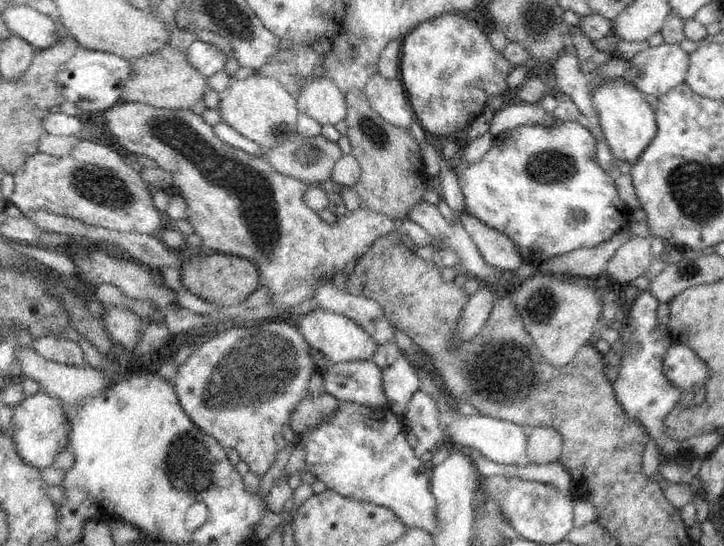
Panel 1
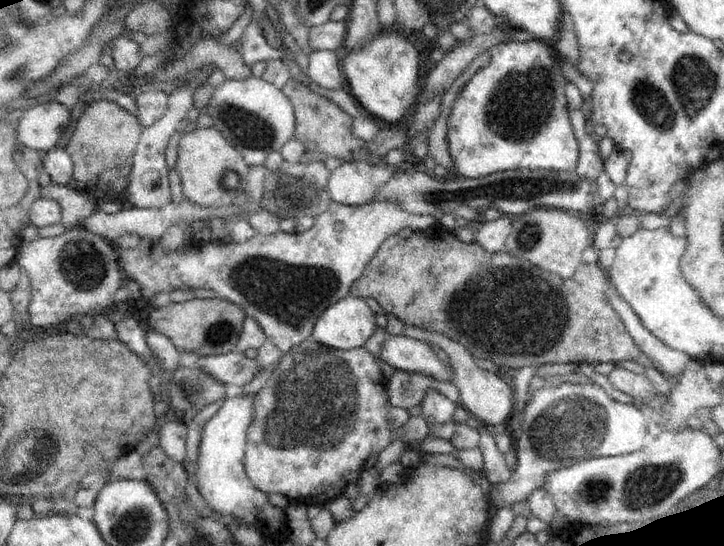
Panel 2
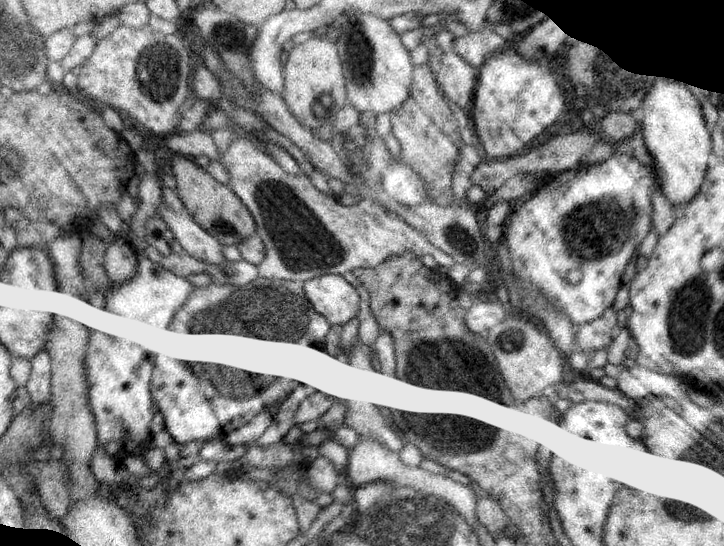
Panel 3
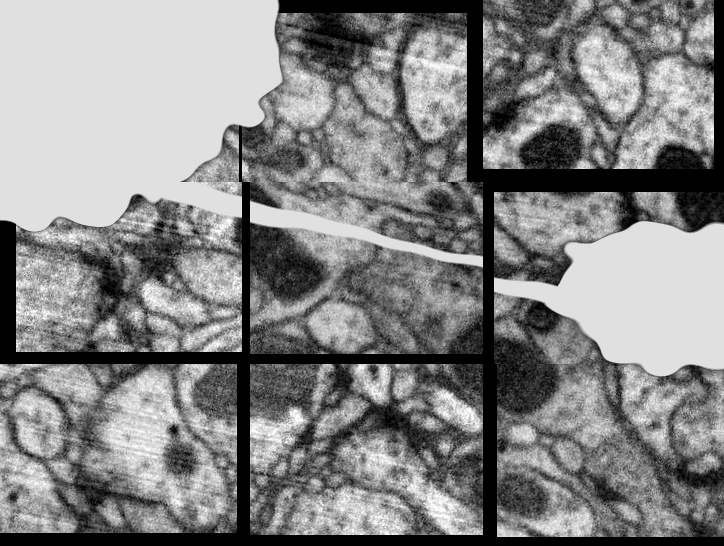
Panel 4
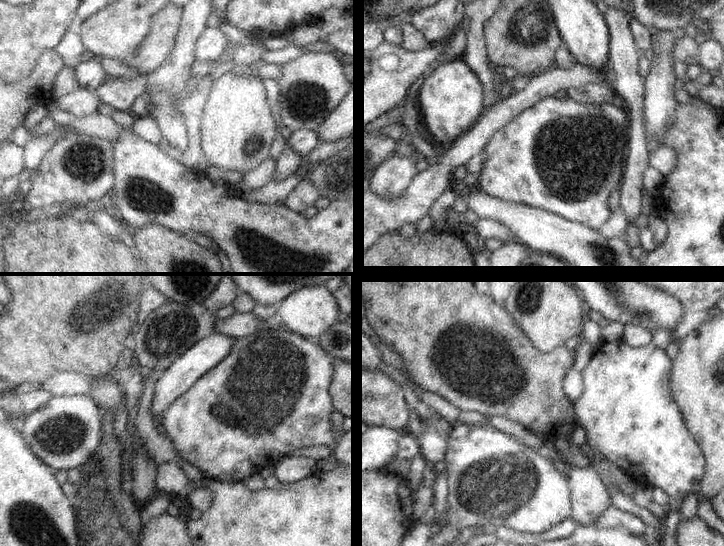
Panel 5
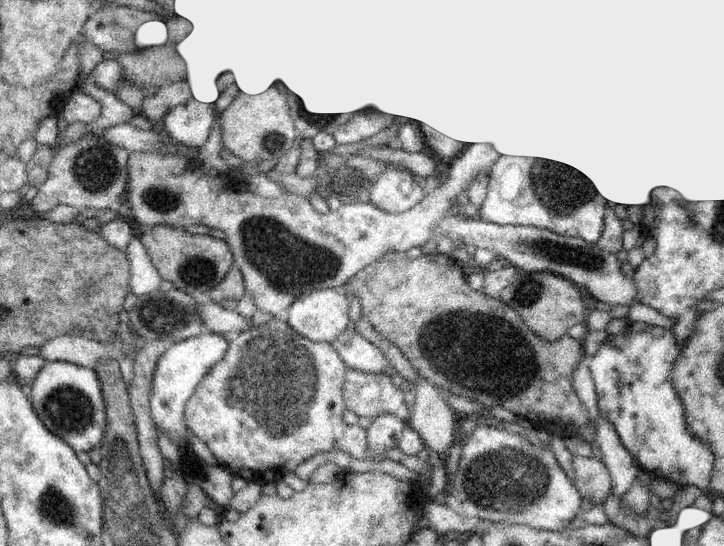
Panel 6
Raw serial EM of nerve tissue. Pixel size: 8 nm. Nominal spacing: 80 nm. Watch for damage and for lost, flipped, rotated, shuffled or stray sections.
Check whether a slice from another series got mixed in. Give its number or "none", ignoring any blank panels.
none

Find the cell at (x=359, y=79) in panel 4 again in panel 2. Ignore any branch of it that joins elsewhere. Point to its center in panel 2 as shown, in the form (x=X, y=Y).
(x=325, y=68)

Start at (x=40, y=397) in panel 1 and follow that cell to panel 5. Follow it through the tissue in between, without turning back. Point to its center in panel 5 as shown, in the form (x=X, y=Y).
(x=66, y=431)

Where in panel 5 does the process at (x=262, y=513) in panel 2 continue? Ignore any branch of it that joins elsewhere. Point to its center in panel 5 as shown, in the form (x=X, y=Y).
(x=171, y=385)

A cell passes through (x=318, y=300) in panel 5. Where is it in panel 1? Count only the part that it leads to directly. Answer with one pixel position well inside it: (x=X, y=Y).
(x=339, y=338)

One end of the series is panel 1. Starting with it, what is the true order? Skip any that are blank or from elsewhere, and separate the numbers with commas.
1, 4, 3, 2, 6, 5

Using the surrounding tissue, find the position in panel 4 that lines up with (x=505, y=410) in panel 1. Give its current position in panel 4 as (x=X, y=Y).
(x=520, y=407)

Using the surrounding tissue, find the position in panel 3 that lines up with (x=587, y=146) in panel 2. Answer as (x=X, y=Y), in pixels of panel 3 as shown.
(x=612, y=311)

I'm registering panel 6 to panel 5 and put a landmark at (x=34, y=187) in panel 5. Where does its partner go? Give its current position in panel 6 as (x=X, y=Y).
(x=39, y=194)

